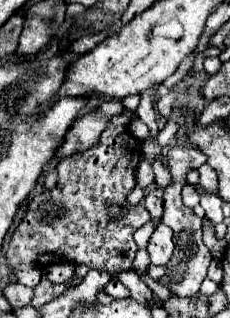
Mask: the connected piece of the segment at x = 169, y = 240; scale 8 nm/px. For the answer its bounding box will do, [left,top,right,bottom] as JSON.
[148,224,174,264]

